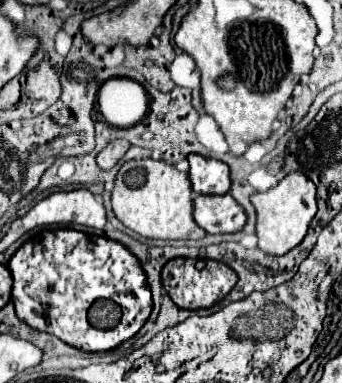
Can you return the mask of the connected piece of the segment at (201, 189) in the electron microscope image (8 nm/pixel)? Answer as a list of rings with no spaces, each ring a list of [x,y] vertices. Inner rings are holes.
[[[189,154],[189,180],[191,188],[195,194],[227,194],[231,188],[231,178],[229,178],[229,166],[205,158],[199,154]]]

